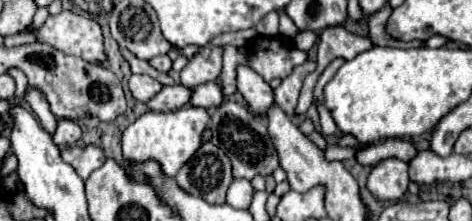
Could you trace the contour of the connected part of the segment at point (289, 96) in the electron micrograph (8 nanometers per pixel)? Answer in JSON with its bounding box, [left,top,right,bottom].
[274,60,316,116]

